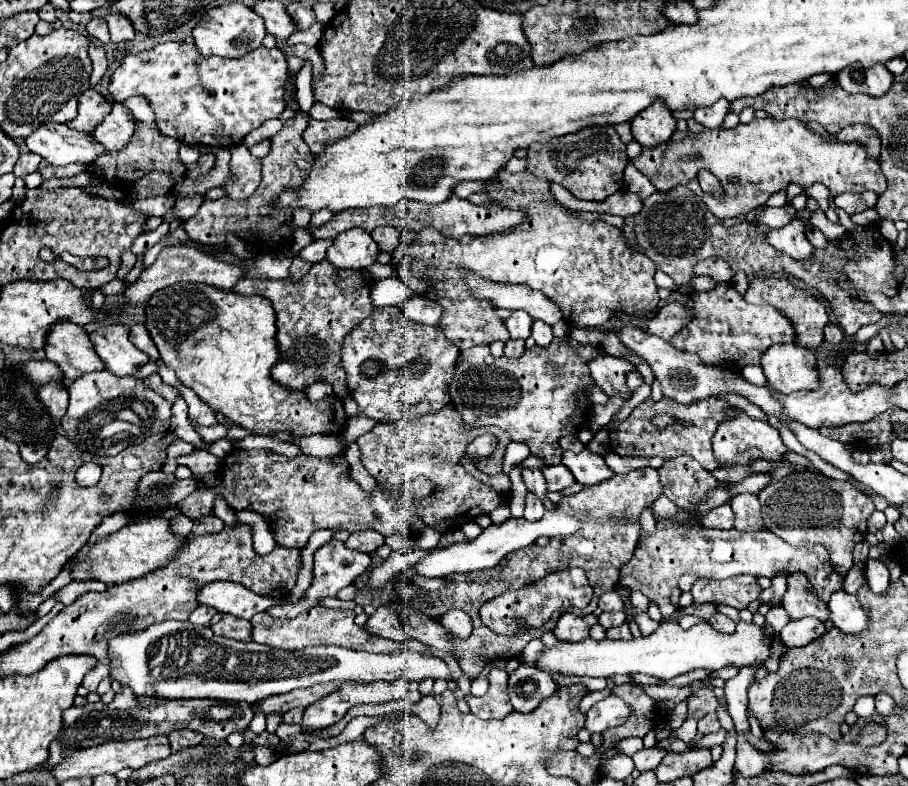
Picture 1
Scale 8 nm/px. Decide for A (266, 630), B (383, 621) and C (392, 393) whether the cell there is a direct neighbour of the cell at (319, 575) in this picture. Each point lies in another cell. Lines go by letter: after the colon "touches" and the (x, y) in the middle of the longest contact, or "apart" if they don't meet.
A: touches (286, 617)
B: apart
C: apart

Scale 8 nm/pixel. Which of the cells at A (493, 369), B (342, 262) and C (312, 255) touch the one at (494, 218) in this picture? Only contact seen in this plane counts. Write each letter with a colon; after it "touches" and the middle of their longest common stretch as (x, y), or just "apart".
A: apart
B: touches (351, 228)
C: touches (323, 238)

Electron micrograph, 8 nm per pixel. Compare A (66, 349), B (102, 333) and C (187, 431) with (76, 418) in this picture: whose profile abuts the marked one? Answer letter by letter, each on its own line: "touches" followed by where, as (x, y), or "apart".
A: touches (87, 373)
B: touches (118, 375)
C: touches (172, 416)

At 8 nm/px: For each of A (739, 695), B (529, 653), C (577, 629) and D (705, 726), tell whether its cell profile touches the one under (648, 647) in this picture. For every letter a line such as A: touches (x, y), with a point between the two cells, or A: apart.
A: touches (748, 666)
B: touches (537, 654)
C: touches (573, 641)
D: apart

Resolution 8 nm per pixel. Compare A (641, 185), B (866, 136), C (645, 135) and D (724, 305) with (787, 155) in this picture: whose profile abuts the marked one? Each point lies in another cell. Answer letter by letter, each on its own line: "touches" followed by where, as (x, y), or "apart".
A: touches (644, 175)
B: touches (858, 142)
C: touches (662, 143)
D: apart

